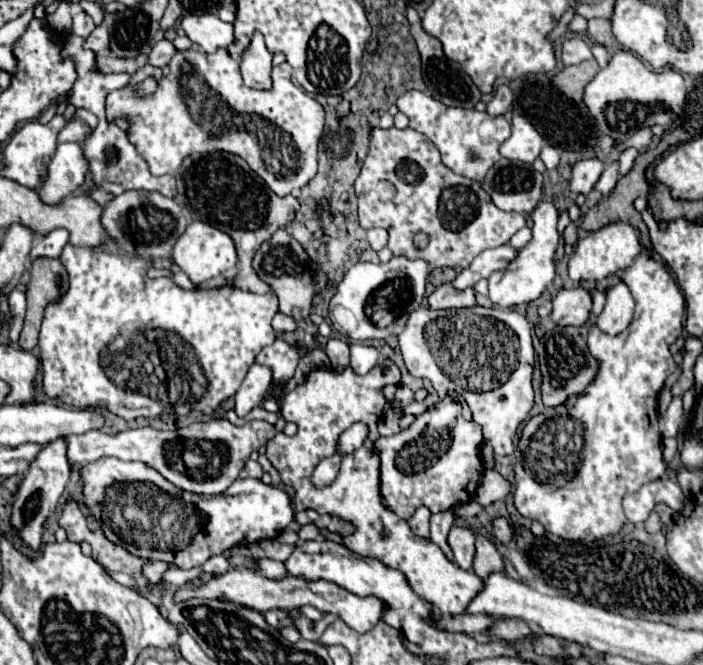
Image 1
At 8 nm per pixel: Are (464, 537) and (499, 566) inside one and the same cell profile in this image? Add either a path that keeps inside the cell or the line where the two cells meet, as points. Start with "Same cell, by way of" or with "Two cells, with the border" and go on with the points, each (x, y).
Two cells, with the border (472, 572), (472, 562), (474, 561), (476, 553), (475, 543), (478, 535)

